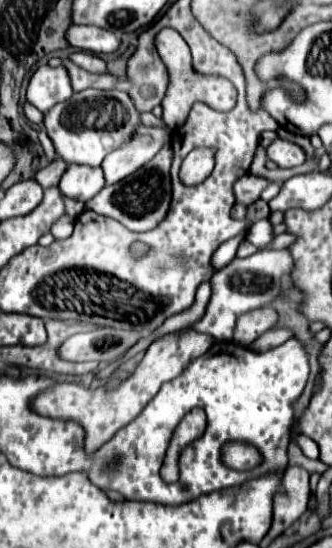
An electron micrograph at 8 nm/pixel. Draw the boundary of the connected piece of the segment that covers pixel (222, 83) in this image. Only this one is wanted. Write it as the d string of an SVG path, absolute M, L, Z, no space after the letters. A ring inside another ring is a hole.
M160 31L154 39L158 55L160 55L162 63L166 65L168 77L170 77L168 91L166 91L164 101L162 101L162 107L164 107L162 121L172 129L182 127L186 123L186 117L196 101L202 101L208 107L218 109L218 111L228 111L232 107L232 101L234 101L234 85L228 85L228 81L224 77L204 75L204 73L194 71L190 51L186 51L186 41L176 41L176 39L180 39L180 37L164 37L164 31ZM228 101L230 101L230 105L228 105Z

